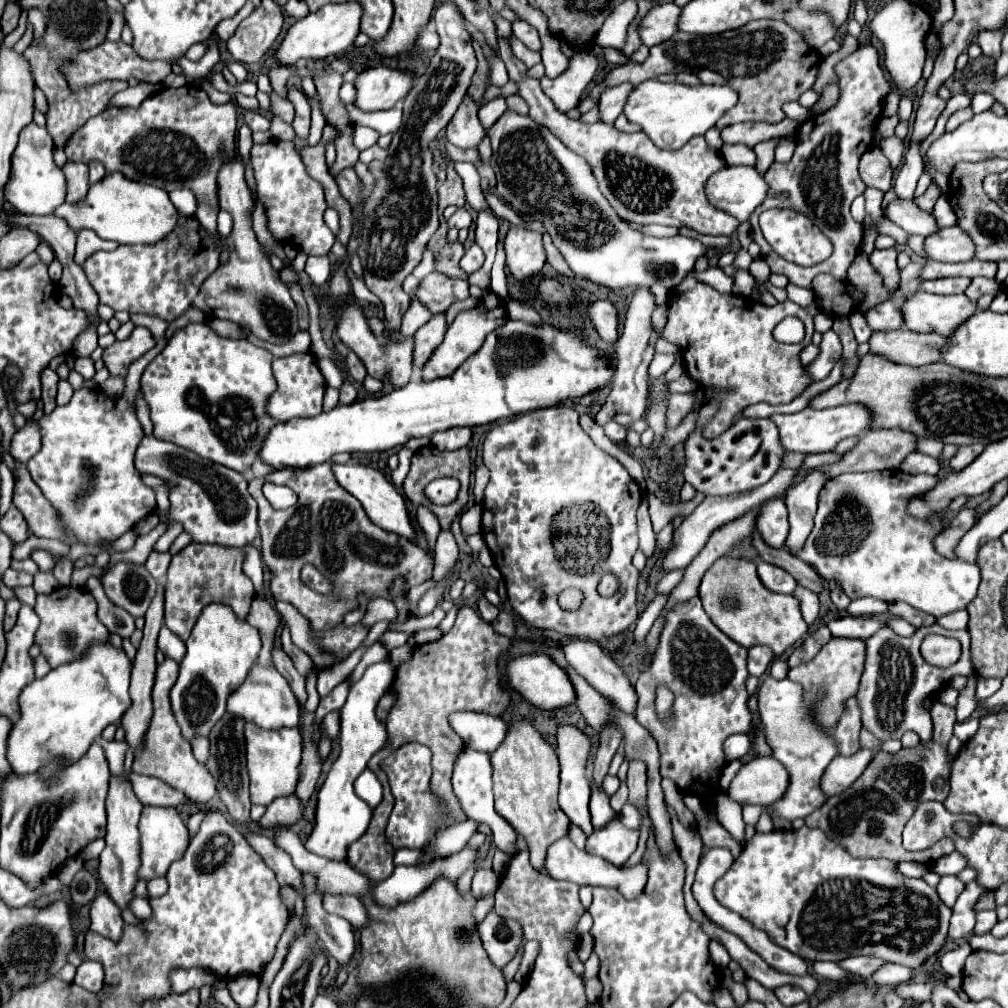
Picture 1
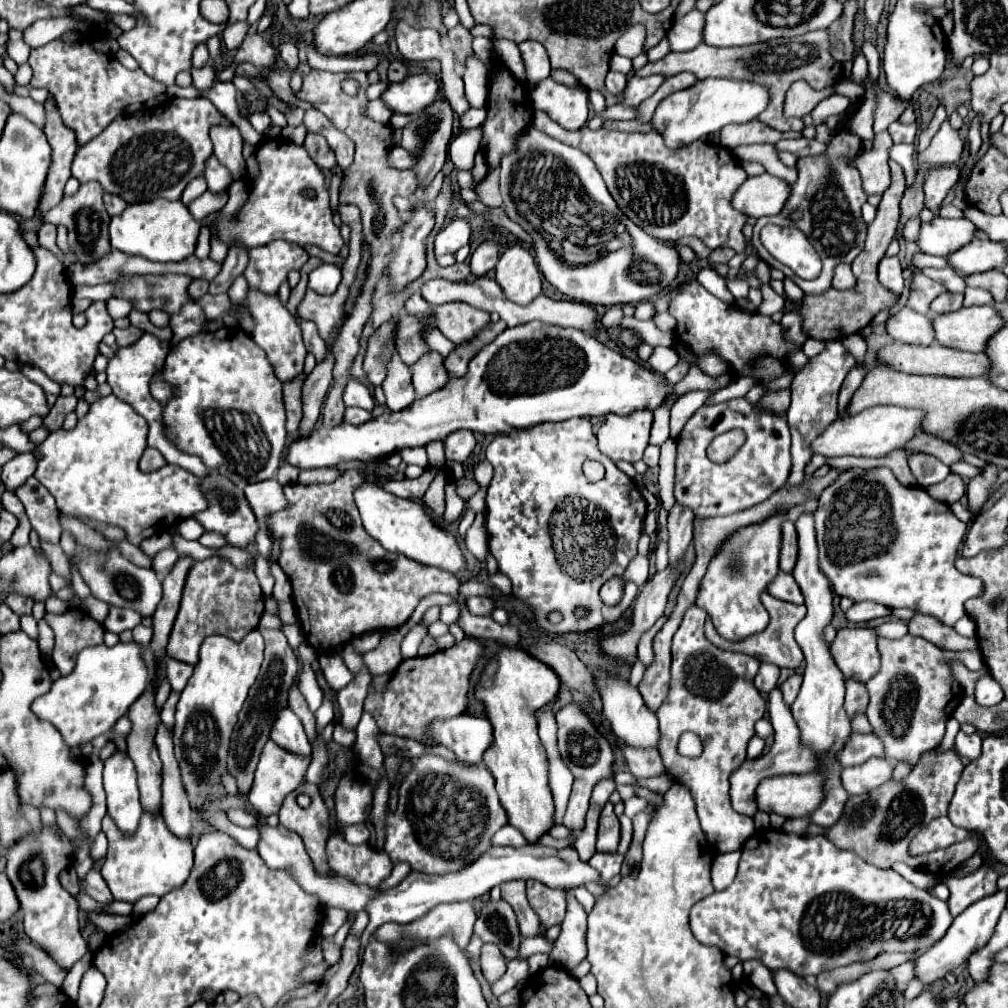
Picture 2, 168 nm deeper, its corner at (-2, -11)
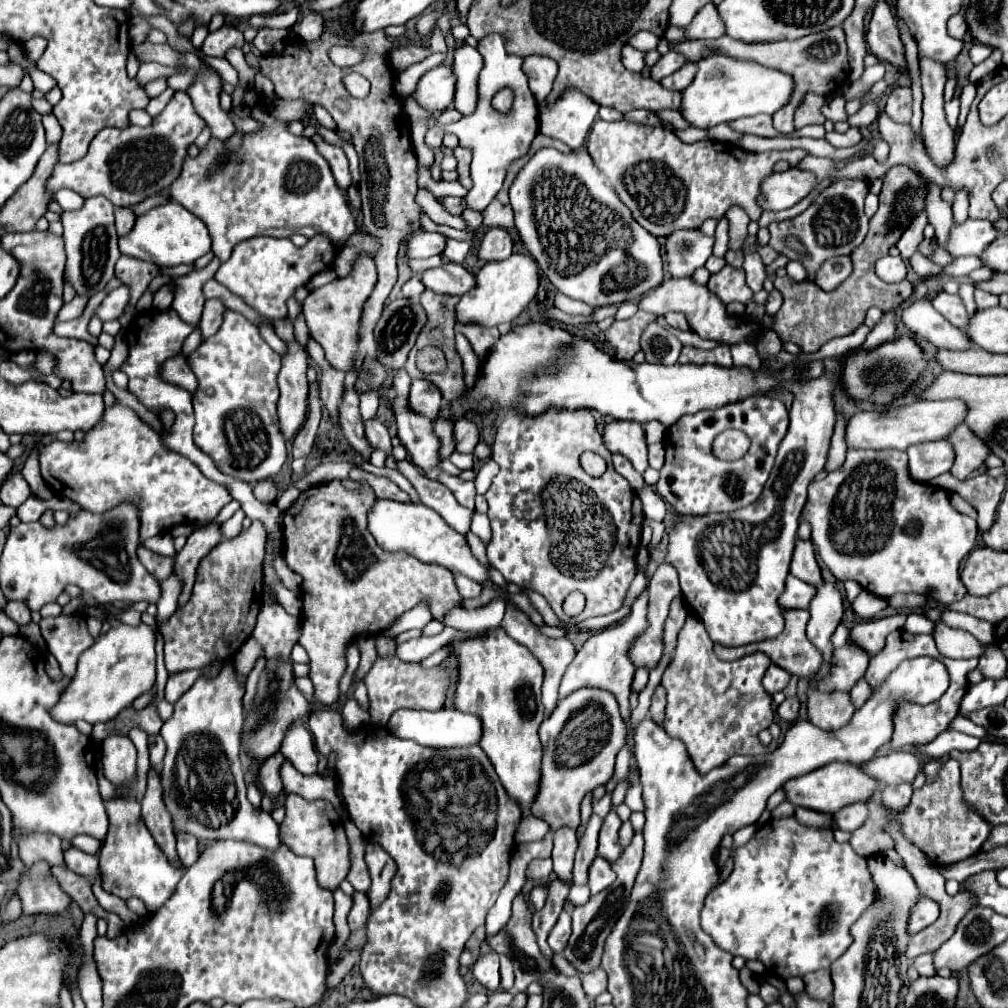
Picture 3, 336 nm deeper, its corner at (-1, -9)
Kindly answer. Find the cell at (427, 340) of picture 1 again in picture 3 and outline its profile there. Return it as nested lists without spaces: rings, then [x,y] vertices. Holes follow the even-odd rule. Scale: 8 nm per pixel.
[[[412,381],[408,401],[410,401],[410,409],[414,409],[414,413],[422,413],[424,417],[430,417],[432,423],[438,419],[438,409],[442,407],[442,395],[432,383]]]

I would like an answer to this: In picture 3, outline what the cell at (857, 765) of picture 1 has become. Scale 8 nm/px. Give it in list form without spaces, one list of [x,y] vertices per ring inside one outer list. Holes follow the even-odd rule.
[[[912,751],[892,753],[886,757],[874,759],[868,765],[862,765],[866,773],[870,773],[872,777],[876,777],[886,785],[912,783],[922,767],[924,767],[924,759]]]

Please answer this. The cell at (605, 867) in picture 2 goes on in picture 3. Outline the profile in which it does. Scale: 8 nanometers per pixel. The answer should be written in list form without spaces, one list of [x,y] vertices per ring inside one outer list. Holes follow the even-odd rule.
[[[596,857],[592,867],[590,867],[590,893],[596,895],[600,891],[604,891],[606,887],[610,887],[616,879],[616,873],[612,871],[610,863],[606,863],[606,859],[602,857]]]

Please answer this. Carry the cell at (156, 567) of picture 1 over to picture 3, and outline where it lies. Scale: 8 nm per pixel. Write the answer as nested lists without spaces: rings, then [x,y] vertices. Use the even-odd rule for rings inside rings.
[[[161,534],[154,537],[154,539],[148,539],[144,541],[144,545],[156,553],[162,553],[165,556],[175,556],[176,550],[174,547],[174,540],[170,534]]]

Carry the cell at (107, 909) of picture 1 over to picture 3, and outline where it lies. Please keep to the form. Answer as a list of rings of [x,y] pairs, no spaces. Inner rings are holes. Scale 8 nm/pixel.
[[[70,847],[64,851],[64,859],[66,859],[66,867],[78,875],[90,877],[92,881],[96,879],[98,873],[98,855],[88,855],[76,847]]]

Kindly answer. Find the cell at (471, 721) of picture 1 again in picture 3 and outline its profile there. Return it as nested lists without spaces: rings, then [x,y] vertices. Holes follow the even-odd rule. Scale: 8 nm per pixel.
[[[398,709],[388,723],[388,729],[400,739],[414,739],[426,747],[450,749],[450,747],[468,747],[480,741],[482,723],[472,713],[462,713],[458,709],[440,709],[440,711],[412,711],[412,709]]]

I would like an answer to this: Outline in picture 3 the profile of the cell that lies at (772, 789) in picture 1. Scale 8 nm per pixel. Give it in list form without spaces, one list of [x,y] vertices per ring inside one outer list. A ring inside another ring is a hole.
[[[840,761],[824,765],[822,769],[816,769],[812,773],[806,773],[802,777],[796,777],[796,779],[790,779],[784,783],[788,801],[792,805],[802,805],[802,807],[808,807],[808,809],[814,809],[820,813],[830,813],[830,815],[846,805],[866,803],[876,791],[880,791],[880,787],[882,785],[868,773],[862,773],[860,767],[850,765],[850,763],[840,763]]]

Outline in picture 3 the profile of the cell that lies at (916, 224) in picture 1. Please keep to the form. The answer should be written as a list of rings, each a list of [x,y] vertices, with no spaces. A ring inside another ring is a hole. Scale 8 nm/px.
[[[968,219],[962,225],[954,225],[948,241],[948,253],[954,257],[962,255],[980,255],[986,245],[990,245],[1000,231],[992,221],[974,221]]]

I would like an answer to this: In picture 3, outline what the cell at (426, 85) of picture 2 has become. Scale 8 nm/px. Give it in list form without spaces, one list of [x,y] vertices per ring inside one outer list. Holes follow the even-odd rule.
[[[438,65],[424,73],[416,91],[416,101],[430,111],[444,111],[454,101],[454,71],[452,67]]]

